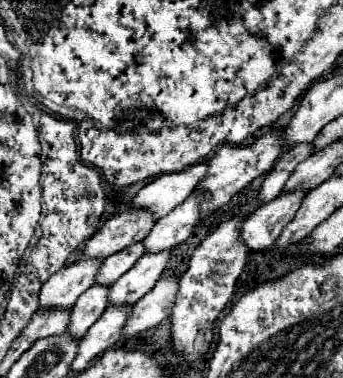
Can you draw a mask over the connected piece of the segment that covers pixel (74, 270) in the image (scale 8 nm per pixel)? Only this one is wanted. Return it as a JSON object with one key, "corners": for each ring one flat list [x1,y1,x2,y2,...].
{"corners":[[80,258,72,266,52,274,40,290,40,306,44,308,70,308,76,298,86,292,100,272,100,258]]}

